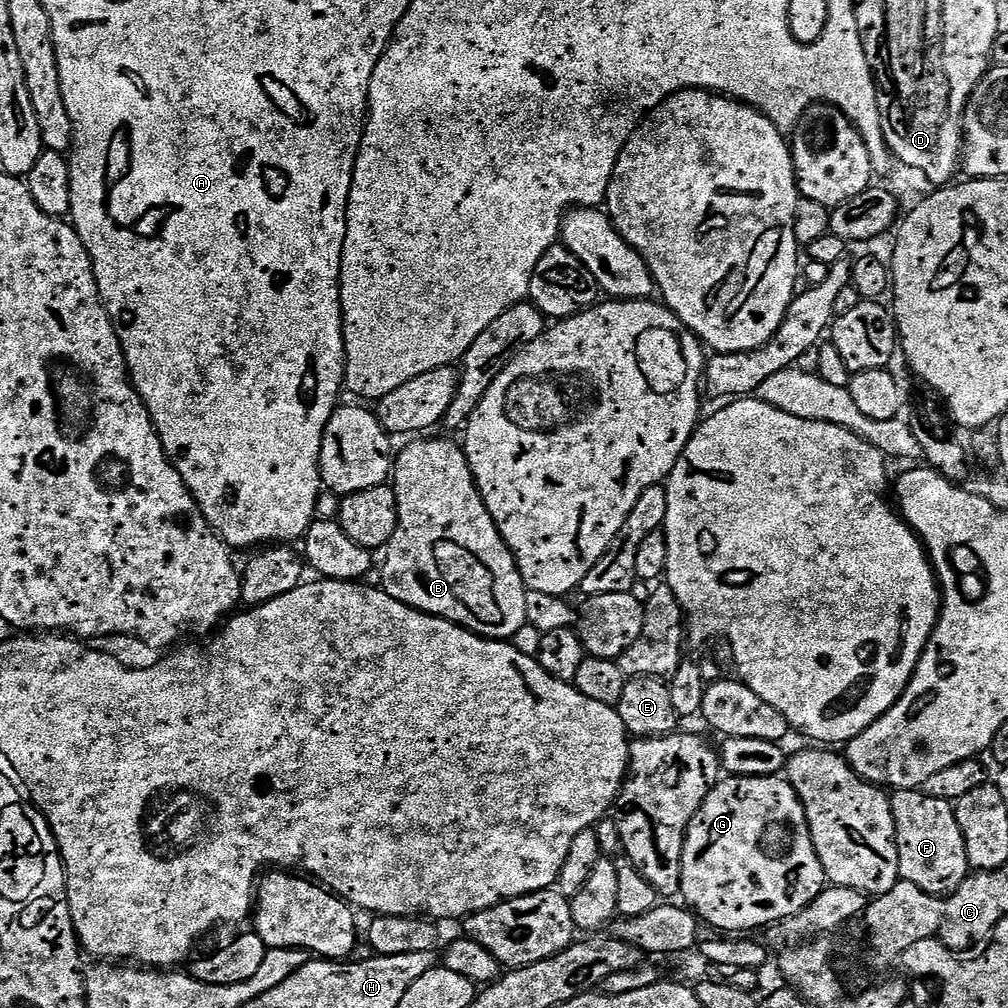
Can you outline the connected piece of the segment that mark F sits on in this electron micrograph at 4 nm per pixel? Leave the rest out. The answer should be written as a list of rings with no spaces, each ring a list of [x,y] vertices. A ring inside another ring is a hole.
[[[901,788],[891,793],[892,813],[896,823],[896,845],[900,859],[900,875],[905,880],[914,882],[924,892],[947,894],[959,887],[970,874],[966,838],[960,829],[953,801],[934,798],[923,790]]]

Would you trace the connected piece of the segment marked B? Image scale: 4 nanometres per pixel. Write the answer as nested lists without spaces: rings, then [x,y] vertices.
[[[412,438],[407,441],[404,449],[397,451],[394,456],[394,467],[391,469],[390,484],[396,490],[398,502],[398,526],[394,530],[394,538],[390,538],[386,551],[383,553],[384,564],[380,568],[382,582],[380,588],[390,598],[402,602],[406,606],[416,608],[419,612],[425,612],[431,616],[440,616],[449,620],[451,624],[459,624],[462,628],[469,628],[477,636],[486,636],[490,640],[511,641],[512,636],[528,623],[526,614],[526,596],[528,589],[524,586],[524,579],[520,568],[516,565],[516,559],[512,551],[506,546],[490,510],[486,510],[482,494],[478,490],[476,480],[472,477],[472,471],[468,465],[468,459],[464,457],[464,449],[459,443],[452,440],[424,440],[428,438]]]

